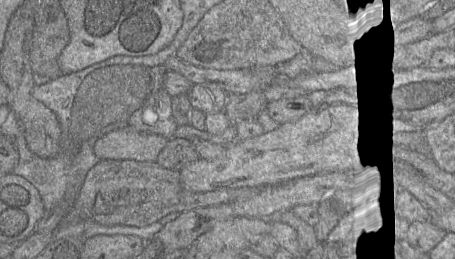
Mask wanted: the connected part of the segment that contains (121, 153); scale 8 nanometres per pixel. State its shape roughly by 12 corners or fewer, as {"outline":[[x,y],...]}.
{"outline":[[122,128],[98,138],[100,160],[156,162],[167,142]]}

